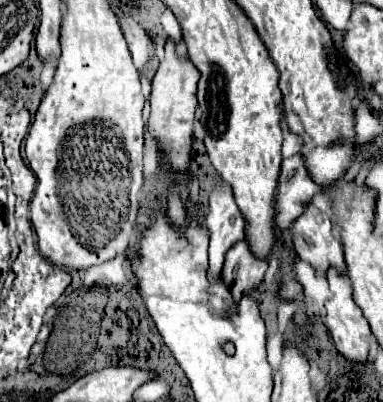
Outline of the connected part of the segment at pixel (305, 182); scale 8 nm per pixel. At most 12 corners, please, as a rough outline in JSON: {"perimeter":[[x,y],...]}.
{"perimeter":[[303,154],[283,160],[277,190],[277,226],[287,230],[315,184]]}

